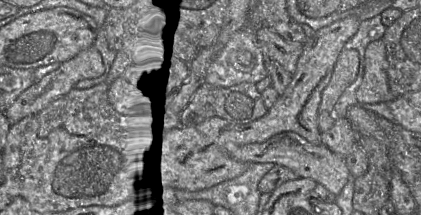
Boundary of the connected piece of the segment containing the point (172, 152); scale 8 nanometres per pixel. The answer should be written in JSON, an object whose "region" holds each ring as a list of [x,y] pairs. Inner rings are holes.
{"region":[[[349,16],[319,29],[312,38],[307,39],[290,84],[263,117],[246,124],[234,124],[220,117],[212,117],[191,129],[178,127],[161,133],[147,157],[152,187],[158,190],[194,192],[240,176],[249,164],[231,159],[225,151],[227,143],[263,143],[280,133],[294,132],[314,145],[322,144],[318,129],[322,92],[331,79],[345,43],[355,35],[360,23],[356,16]]]}

